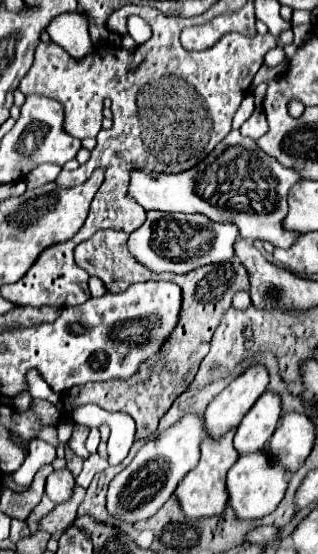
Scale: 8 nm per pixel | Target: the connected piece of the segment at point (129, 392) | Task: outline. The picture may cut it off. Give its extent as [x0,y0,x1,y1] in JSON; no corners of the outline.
[63,258,249,438]

